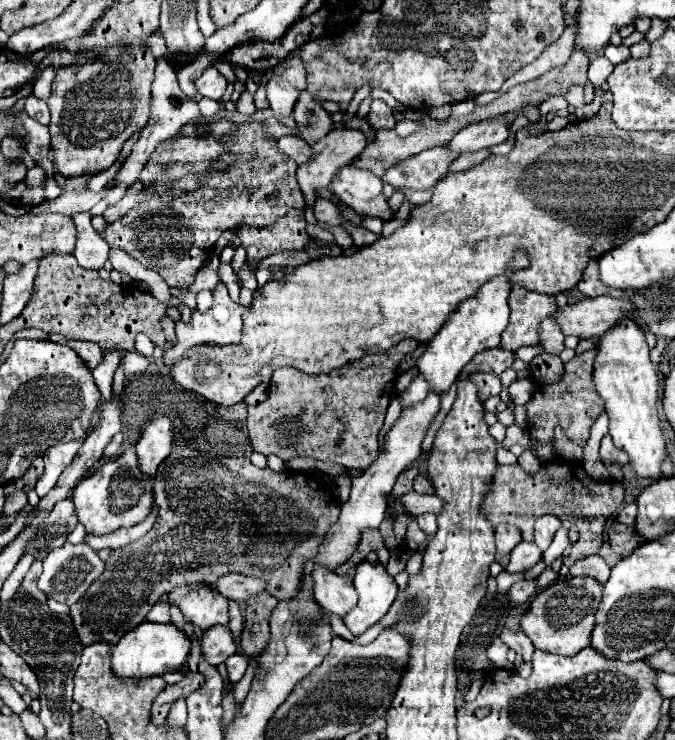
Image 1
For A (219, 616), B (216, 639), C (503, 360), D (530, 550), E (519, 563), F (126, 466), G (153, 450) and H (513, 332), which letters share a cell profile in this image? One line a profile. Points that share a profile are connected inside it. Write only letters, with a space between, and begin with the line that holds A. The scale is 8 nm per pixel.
A
B
C
D E
F
G
H

